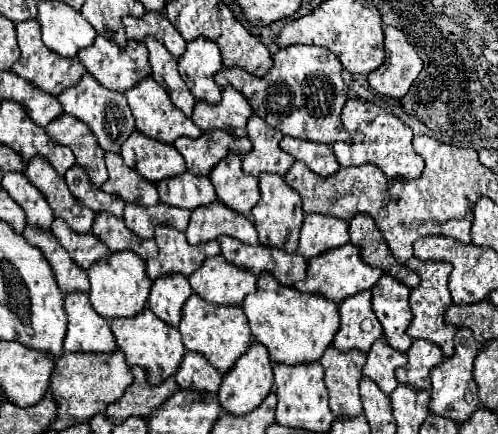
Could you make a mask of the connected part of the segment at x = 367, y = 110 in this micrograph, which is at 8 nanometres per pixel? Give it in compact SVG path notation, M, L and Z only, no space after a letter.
M348 99L342 109L344 129L350 133L352 143L334 143L332 149L342 167L360 165L360 163L376 163L388 179L418 179L424 169L424 159L412 147L412 129L396 115L376 107L364 99Z

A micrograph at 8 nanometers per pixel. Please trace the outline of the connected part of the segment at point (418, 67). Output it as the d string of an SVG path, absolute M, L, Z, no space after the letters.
M384 27L386 35L386 63L368 75L368 83L374 91L388 97L404 97L414 79L422 71L424 63L418 51L408 43L406 35L396 27Z

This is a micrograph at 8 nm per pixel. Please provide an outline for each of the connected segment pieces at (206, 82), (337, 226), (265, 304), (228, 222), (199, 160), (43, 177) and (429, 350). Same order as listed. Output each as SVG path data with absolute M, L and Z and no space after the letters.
M198 37L186 45L184 55L178 59L180 77L198 101L218 103L222 97L214 75L222 69L222 57L214 41Z
M306 213L300 229L300 245L298 253L306 259L320 255L326 249L346 245L348 237L348 221L332 217L332 215L316 215Z
M262 273L258 277L258 289L244 299L242 309L248 317L254 339L268 349L272 361L286 365L318 361L340 325L338 303L324 299L324 295L302 293L296 287L278 285L272 273Z
M216 199L210 205L192 211L190 225L186 229L186 239L192 241L192 245L198 245L216 239L218 235L230 235L250 245L258 243L258 231L254 223L246 215L232 211Z
M212 129L204 131L198 139L180 137L174 141L174 147L186 159L190 173L208 175L212 167L228 153L248 153L252 149L252 141L248 137L232 137L228 131Z
M32 157L32 161L28 161L26 165L24 175L44 193L56 217L68 221L68 225L78 233L88 233L92 229L96 213L92 209L86 209L80 201L72 197L66 179L58 175L44 157Z
M414 339L412 347L408 349L408 365L396 369L396 377L400 383L408 383L414 389L428 389L430 387L430 371L436 363L444 361L444 353L438 345L426 339Z

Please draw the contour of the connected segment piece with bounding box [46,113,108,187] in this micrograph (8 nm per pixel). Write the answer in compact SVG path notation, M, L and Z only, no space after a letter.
M62 113L60 117L48 123L46 131L52 137L52 141L68 145L76 155L76 163L86 169L92 183L102 187L102 183L108 179L108 171L104 165L104 151L100 149L88 125L80 123L76 117L68 113Z

